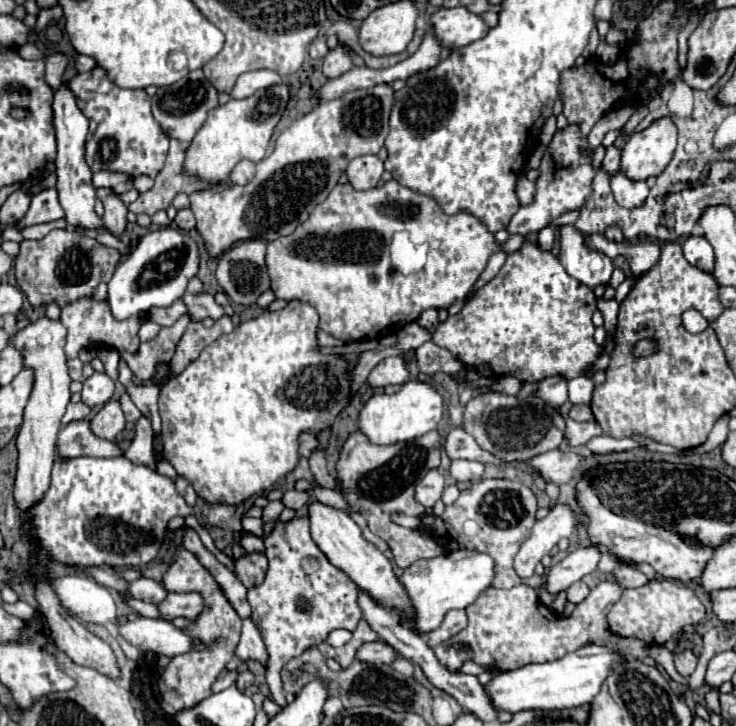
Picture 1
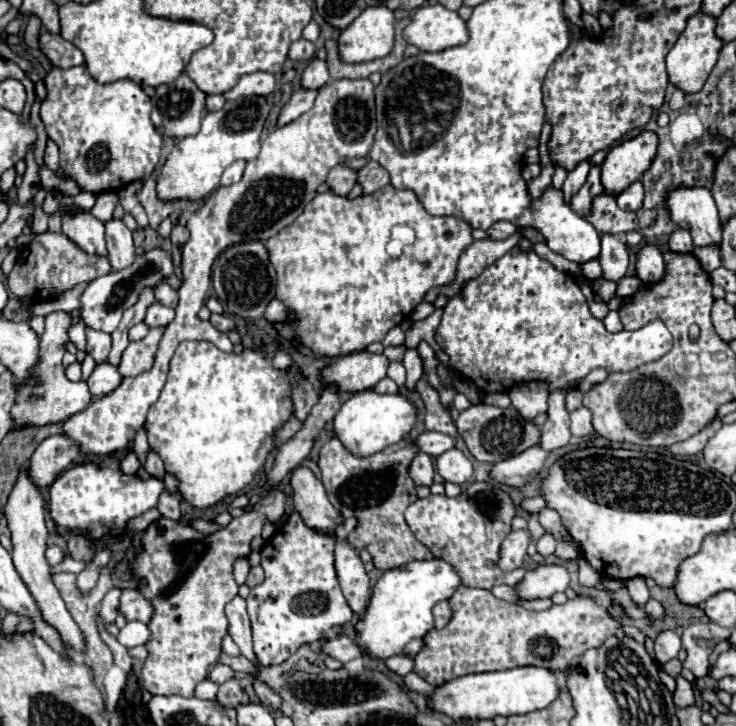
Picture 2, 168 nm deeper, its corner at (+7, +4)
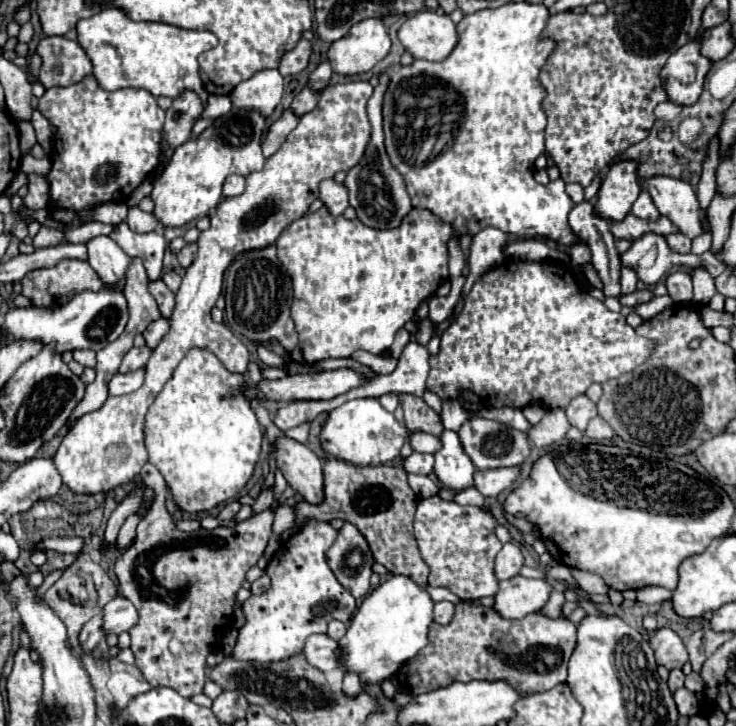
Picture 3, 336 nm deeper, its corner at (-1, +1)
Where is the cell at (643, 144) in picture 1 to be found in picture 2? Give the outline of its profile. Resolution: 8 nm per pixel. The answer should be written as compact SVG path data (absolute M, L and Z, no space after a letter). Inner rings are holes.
M643 132L637 138L611 148L605 162L601 164L603 192L617 196L627 190L651 166L655 152L657 140L653 132Z

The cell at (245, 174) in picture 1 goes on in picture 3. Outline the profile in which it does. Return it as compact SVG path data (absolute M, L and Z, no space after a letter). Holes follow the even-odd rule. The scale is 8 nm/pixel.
M229 175L223 185L223 197L235 197L245 191L245 177L241 175Z

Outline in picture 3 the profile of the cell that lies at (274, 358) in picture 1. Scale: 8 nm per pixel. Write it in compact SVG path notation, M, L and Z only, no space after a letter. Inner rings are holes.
M193 347L177 365L173 377L165 383L155 403L149 407L145 419L145 445L149 451L149 461L163 473L167 487L173 493L173 499L183 511L209 511L225 503L227 499L233 499L253 477L255 465L261 455L263 427L257 421L249 397L233 395L233 391L243 391L245 387L247 379L243 373L227 371L217 355Z

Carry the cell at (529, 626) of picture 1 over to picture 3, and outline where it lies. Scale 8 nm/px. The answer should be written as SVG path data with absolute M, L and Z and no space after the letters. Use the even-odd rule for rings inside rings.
M461 601L455 605L455 617L449 625L433 623L429 631L429 643L419 655L405 661L401 671L407 675L405 687L413 695L447 687L451 681L473 681L473 679L505 679L523 693L549 691L567 679L567 661L577 643L577 625L567 617L547 617L543 613L529 613L523 619L503 619L493 607L475 605Z

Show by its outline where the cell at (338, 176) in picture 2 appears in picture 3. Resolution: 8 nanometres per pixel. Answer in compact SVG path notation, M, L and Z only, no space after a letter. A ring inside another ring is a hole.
M325 179L321 183L319 197L321 197L321 201L327 205L327 209L333 215L341 215L347 209L347 205L349 205L347 187L343 183L337 183L335 179Z

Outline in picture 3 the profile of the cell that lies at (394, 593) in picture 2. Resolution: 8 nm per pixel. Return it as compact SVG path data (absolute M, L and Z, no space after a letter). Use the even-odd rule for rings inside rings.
M391 575L385 583L373 589L351 619L347 635L339 641L345 651L343 671L359 673L365 683L379 683L389 679L407 659L415 657L429 641L429 627L433 625L431 595L419 587L411 577Z

